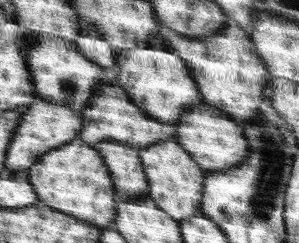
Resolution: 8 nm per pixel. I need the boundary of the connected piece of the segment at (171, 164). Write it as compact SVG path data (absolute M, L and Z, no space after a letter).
M175 139L164 140L141 151L150 180L150 195L157 201L159 208L178 222L199 214L205 187L205 170L198 165L198 161Z

